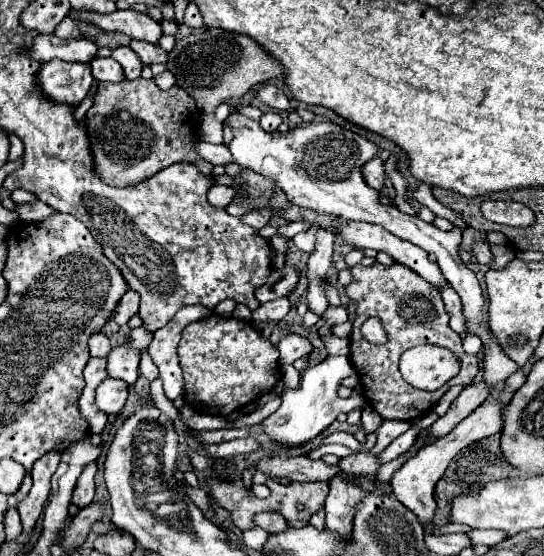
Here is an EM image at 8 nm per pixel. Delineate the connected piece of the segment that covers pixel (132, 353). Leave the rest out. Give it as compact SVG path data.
M144 325L138 329L132 329L130 341L122 347L116 347L108 355L108 377L112 379L122 379L128 385L132 385L138 377L138 363L140 363L140 353L150 345L152 341L152 331L144 331Z

